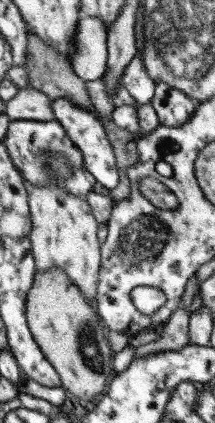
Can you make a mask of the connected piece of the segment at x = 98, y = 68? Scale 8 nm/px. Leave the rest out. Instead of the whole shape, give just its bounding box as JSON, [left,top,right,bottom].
[68,16,107,82]

